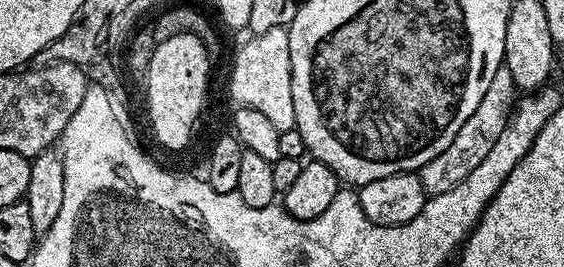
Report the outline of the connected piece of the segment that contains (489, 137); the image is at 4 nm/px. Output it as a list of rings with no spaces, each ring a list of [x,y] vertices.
[[[502,65],[495,73],[495,77],[491,77],[491,86],[487,93],[483,93],[483,101],[479,101],[475,113],[471,113],[471,117],[463,121],[463,129],[455,133],[455,141],[451,141],[451,145],[447,145],[447,149],[443,149],[439,157],[431,157],[431,161],[427,161],[427,165],[421,167],[419,174],[426,196],[447,193],[449,189],[455,189],[455,185],[459,185],[459,181],[463,181],[467,173],[472,173],[480,165],[483,157],[487,157],[491,145],[499,141],[499,133],[503,133],[503,129],[509,124],[518,99],[519,92],[511,77],[511,69]]]

